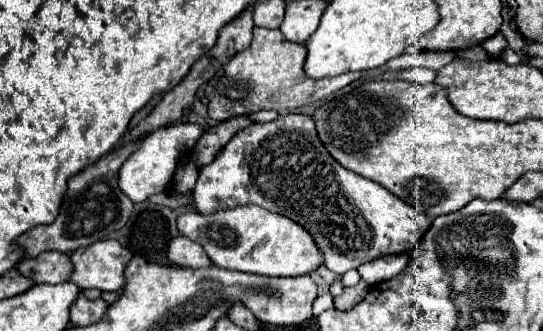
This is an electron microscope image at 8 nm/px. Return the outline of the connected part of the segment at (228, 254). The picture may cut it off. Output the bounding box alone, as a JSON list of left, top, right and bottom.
[177,204,323,276]

